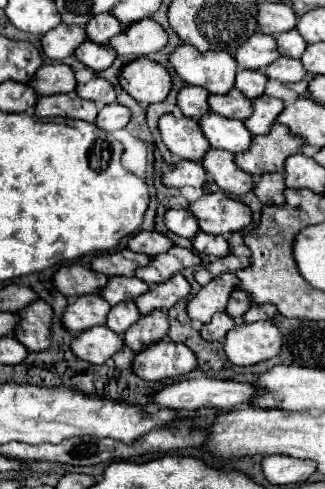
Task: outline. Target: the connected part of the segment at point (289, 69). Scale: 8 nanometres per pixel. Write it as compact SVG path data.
M278 58L276 62L268 64L264 74L268 78L274 78L274 80L280 80L282 84L290 84L290 82L300 82L306 74L304 66L300 60L294 60L294 58Z

